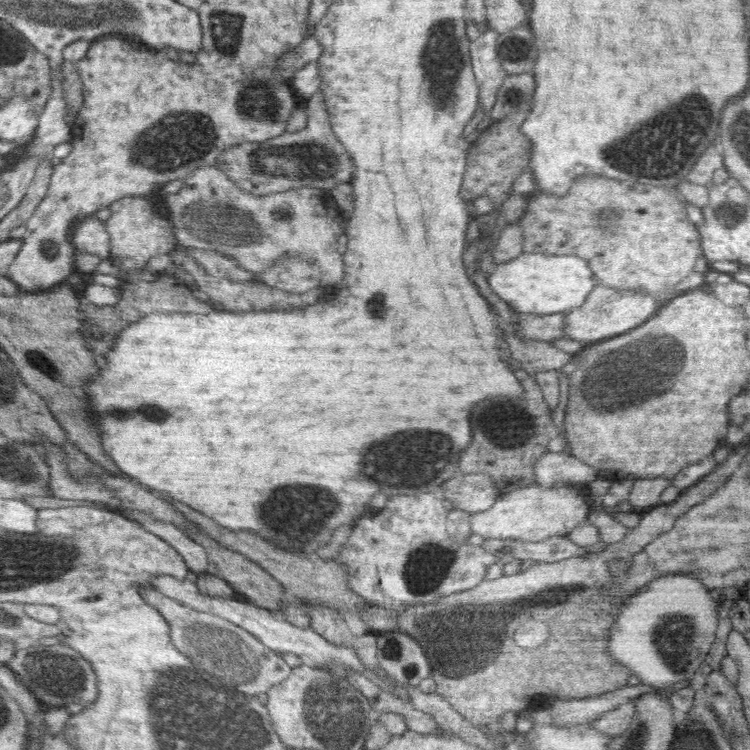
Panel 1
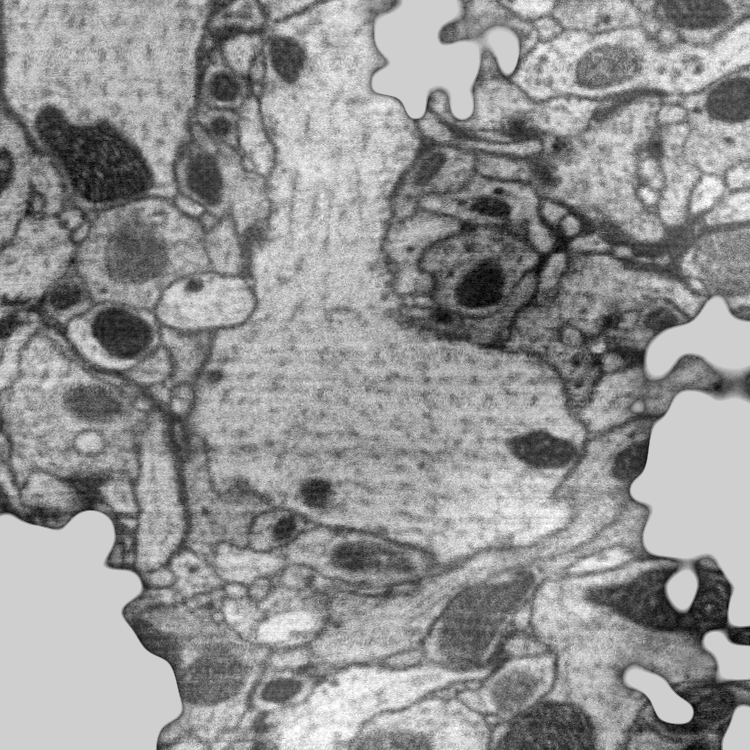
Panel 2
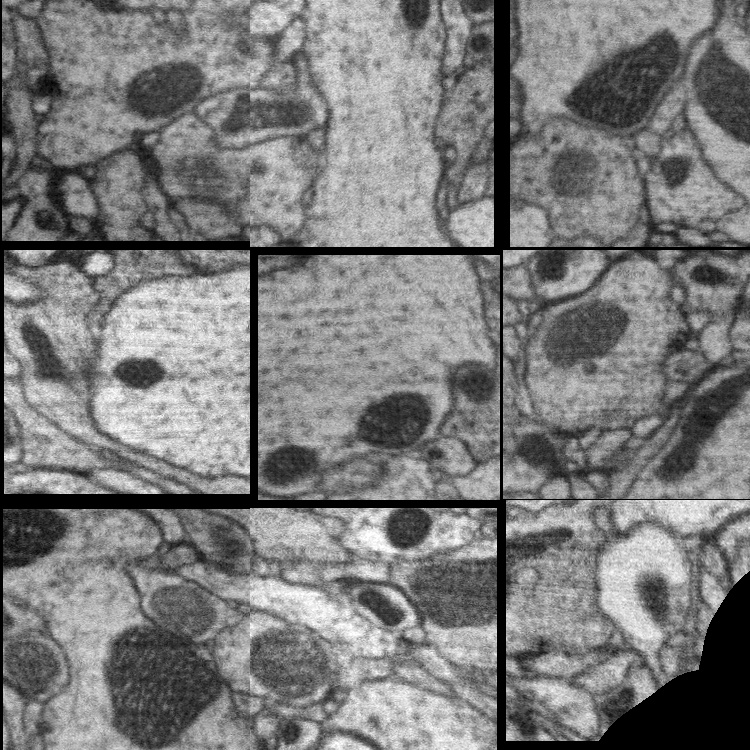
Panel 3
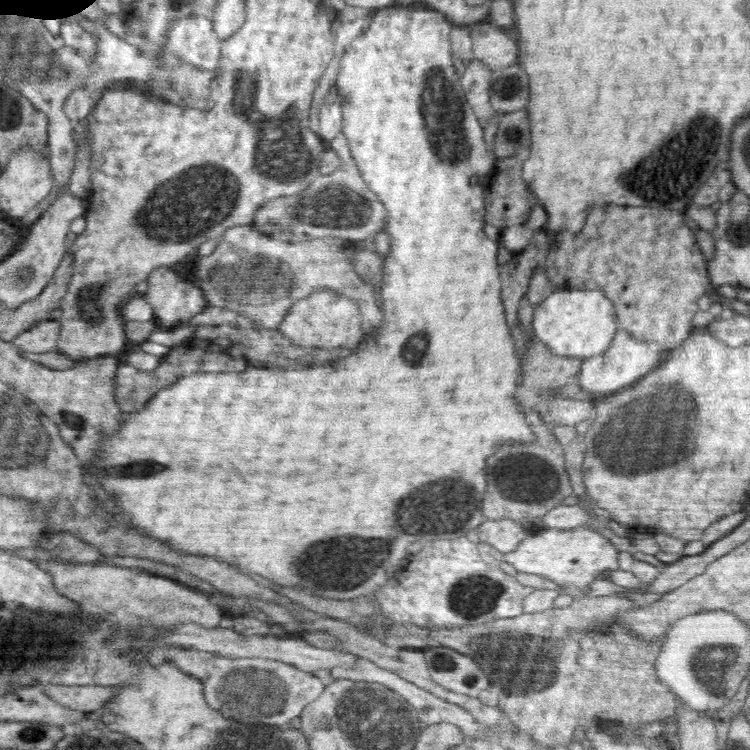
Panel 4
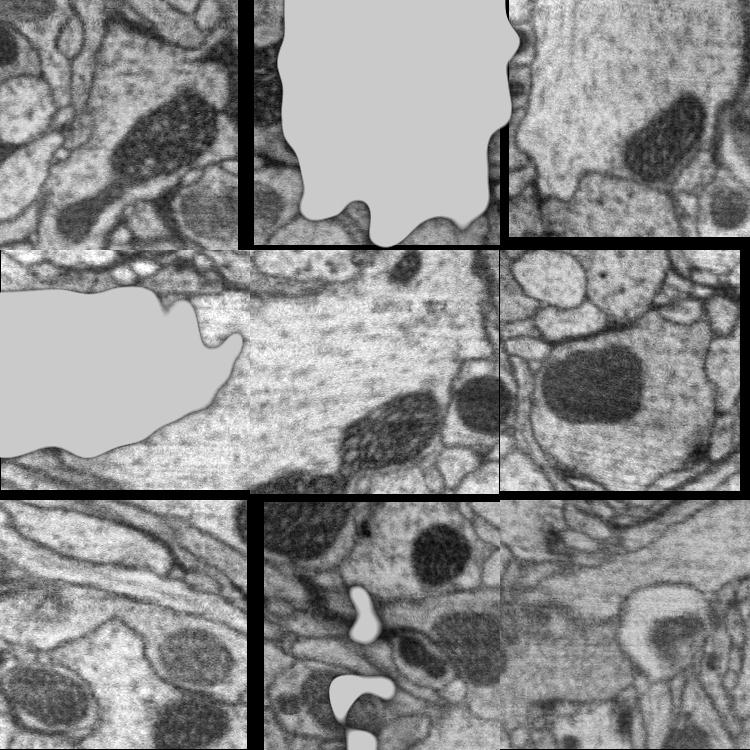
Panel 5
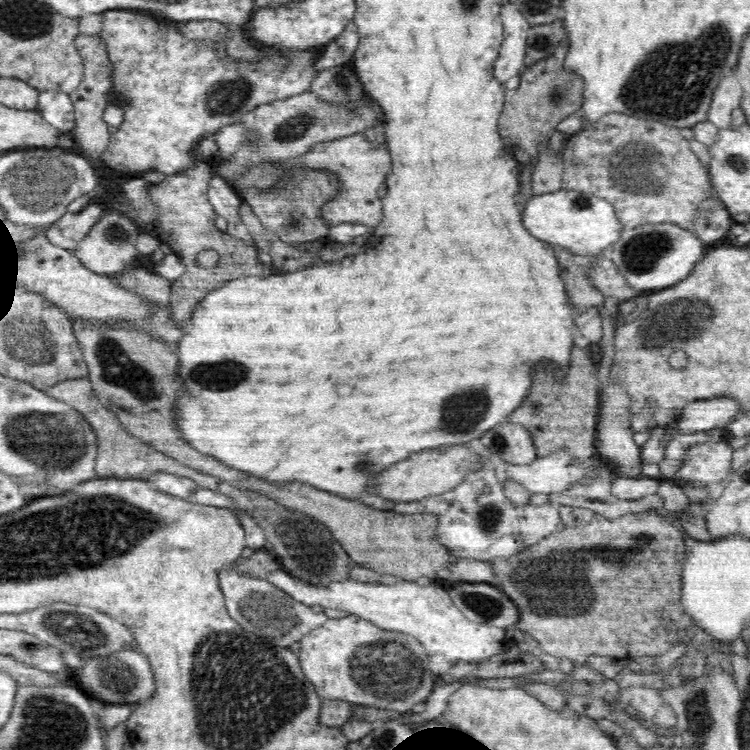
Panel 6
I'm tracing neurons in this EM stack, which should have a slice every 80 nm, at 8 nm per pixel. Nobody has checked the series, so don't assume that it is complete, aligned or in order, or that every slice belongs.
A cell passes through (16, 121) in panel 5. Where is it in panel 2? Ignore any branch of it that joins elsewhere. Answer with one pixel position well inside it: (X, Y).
(710, 189)

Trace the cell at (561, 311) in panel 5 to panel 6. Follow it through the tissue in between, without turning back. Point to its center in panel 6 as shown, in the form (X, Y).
(650, 258)

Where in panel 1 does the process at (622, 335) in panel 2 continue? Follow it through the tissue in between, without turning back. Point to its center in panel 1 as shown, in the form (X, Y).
(142, 122)

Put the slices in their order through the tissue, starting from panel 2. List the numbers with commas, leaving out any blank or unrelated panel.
2, 6, 3, 1, 4, 5

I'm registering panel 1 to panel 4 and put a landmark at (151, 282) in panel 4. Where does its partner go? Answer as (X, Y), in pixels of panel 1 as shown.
(117, 212)

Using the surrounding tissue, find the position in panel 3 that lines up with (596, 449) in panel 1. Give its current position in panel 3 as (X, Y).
(555, 408)

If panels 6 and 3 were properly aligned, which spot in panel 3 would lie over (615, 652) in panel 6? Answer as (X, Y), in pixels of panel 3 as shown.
(532, 647)

